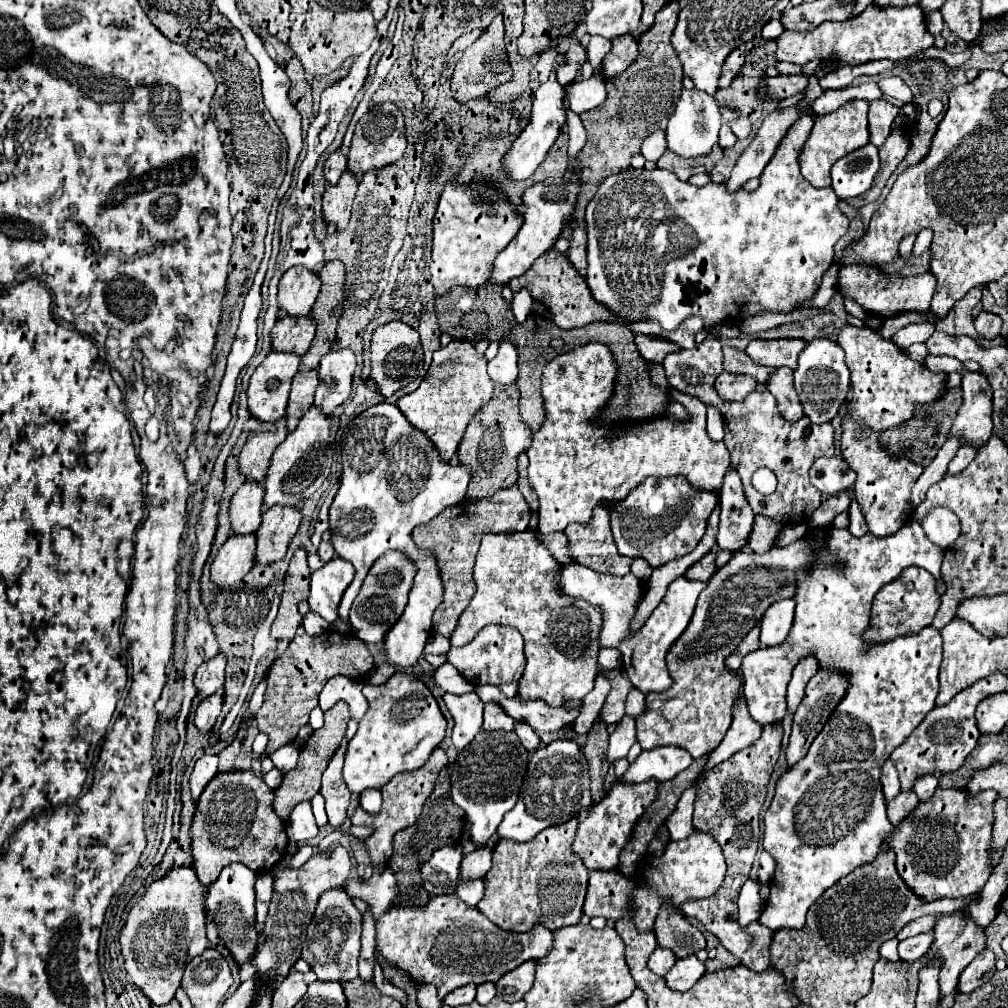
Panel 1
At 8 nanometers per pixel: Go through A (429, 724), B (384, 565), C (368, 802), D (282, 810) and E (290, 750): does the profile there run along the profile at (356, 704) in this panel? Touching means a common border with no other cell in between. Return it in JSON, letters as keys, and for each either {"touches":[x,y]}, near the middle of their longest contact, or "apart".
{"A":{"touches":[365,699]},"B":"apart","C":"apart","D":{"touches":[344,702]},"E":"apart"}

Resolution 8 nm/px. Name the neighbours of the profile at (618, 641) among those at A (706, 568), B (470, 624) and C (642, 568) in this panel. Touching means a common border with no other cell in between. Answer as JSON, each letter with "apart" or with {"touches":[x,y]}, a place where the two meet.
{"A":{"touches":[694,579]},"B":{"touches":[582,600]},"C":{"touches":[637,576]}}

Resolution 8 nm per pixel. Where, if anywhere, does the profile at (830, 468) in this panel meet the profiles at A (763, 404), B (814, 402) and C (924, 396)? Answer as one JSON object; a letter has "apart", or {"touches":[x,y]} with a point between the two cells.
{"A":{"touches":[809,474]},"B":"apart","C":{"touches":[850,468]}}

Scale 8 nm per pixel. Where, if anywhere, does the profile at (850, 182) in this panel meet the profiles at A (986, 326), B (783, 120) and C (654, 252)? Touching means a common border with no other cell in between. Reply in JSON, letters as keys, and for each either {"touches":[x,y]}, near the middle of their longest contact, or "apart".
{"A":"apart","B":"apart","C":{"touches":[835,192]}}

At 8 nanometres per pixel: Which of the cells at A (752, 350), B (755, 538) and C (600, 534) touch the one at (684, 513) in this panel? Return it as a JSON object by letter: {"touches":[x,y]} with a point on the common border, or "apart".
{"A":"apart","B":"apart","C":{"touches":[612,533]}}

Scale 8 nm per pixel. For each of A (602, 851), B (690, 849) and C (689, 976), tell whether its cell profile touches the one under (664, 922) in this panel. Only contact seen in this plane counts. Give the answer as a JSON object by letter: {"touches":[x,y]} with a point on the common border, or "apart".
{"A":"apart","B":{"touches":[660,909]},"C":{"touches":[687,956]}}

